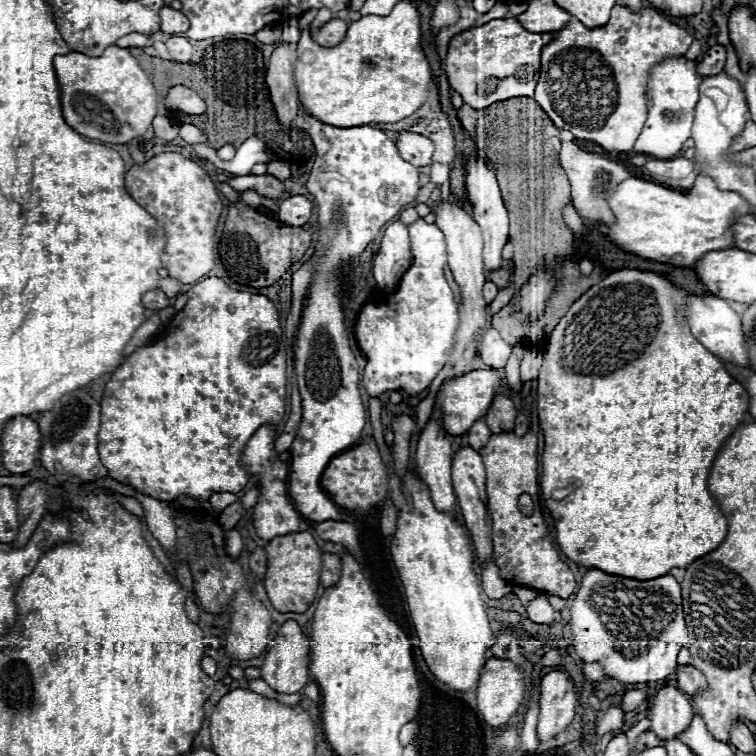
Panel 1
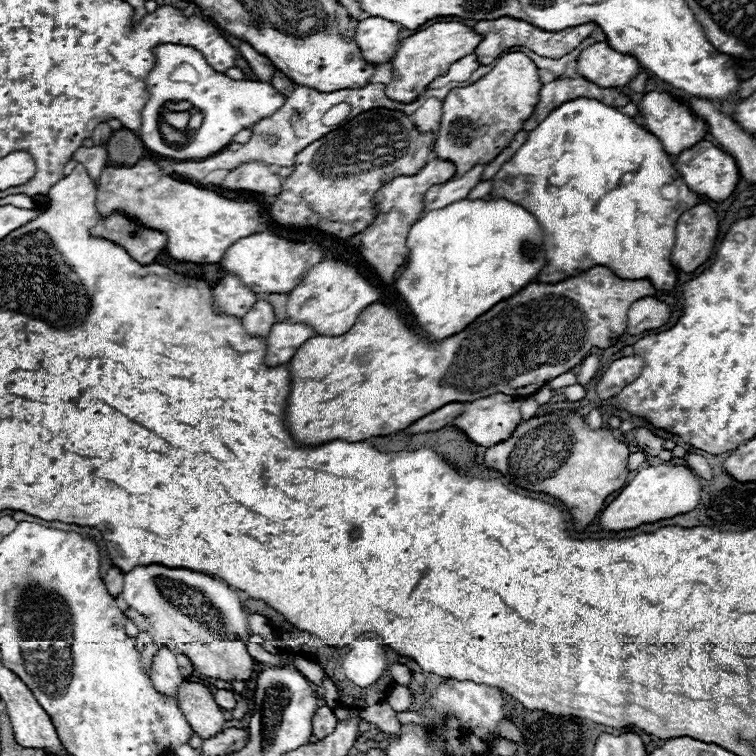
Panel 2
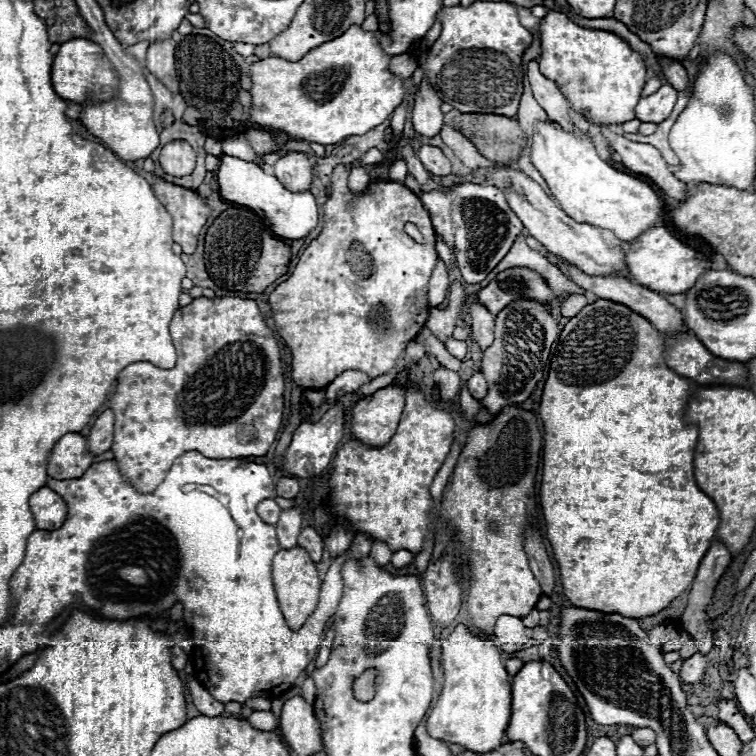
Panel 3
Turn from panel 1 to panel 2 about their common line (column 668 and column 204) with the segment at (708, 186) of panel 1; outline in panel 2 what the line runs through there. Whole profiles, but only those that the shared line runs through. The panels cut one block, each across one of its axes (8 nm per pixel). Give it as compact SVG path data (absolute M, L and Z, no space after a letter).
M150 158L138 160L134 166L108 166L98 178L96 208L100 216L120 210L128 218L168 236L166 254L180 262L218 264L224 252L240 238L250 236L260 226L260 204L248 200L226 200L224 196L180 182L172 176L158 174L158 164Z

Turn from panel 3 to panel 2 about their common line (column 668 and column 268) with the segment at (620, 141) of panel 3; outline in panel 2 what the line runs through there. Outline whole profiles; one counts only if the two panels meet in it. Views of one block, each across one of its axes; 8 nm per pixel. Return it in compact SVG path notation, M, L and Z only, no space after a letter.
M248 162L232 172L228 172L226 180L222 182L222 188L226 190L244 190L244 192L256 192L264 198L280 194L282 180L276 176L264 162Z

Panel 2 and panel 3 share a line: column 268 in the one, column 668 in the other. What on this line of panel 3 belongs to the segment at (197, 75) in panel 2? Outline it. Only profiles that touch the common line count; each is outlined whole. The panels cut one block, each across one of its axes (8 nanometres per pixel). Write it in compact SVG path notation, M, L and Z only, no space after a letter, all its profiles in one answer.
M664 84L658 92L642 98L636 106L636 118L640 122L654 122L654 124L660 124L662 120L666 120L676 104L676 98L678 98L678 92L670 86L670 84Z

